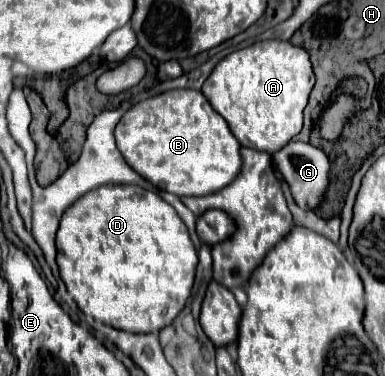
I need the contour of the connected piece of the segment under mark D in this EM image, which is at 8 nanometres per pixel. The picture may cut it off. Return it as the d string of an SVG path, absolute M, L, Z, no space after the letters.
M103 186L73 202L61 218L57 250L59 274L79 310L97 322L133 334L157 334L165 326L173 324L191 296L195 268L199 262L187 226L177 216L175 208L159 194L141 186Z

